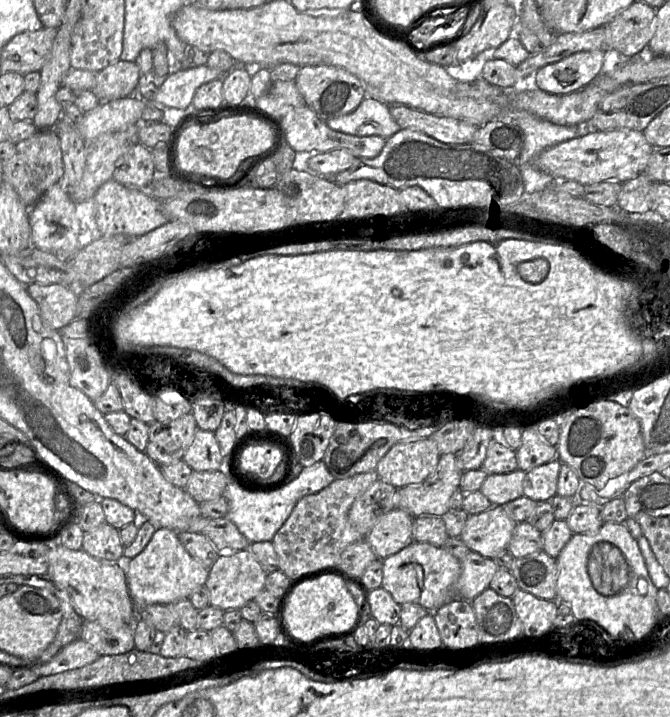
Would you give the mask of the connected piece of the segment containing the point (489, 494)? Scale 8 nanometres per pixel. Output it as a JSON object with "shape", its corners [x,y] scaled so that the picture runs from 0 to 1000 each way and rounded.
{"shape":[[[772,654],[754,661],[731,661],[719,674],[715,685],[734,704],[754,704],[781,690],[785,660]]]}

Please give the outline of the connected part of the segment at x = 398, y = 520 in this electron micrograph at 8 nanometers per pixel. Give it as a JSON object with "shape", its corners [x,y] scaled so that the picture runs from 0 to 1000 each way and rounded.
{"shape":[[[590,709],[564,724],[545,749],[564,780],[573,781],[616,756],[616,722],[607,713]]]}

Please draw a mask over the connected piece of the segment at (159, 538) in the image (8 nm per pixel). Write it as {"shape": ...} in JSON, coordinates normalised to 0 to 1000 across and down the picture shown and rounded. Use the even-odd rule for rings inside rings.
{"shape":[[[234,736],[215,767],[191,781],[187,791],[191,823],[201,845],[251,844],[282,835],[293,821],[306,816],[312,799],[312,794],[278,768],[264,742],[251,736]]]}

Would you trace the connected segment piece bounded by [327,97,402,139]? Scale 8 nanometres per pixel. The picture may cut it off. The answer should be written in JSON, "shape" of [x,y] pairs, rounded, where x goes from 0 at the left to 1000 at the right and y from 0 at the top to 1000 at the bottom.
{"shape":[[[548,135],[525,158],[488,169],[488,176],[527,190],[567,190],[573,194],[600,180],[587,166],[581,146]]]}

